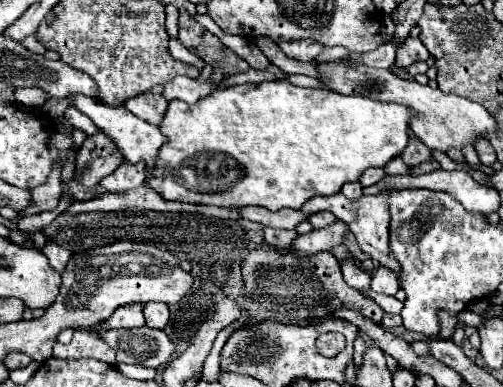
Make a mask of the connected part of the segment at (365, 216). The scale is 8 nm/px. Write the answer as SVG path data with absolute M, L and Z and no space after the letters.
M338 192L334 196L314 196L314 198L310 198L308 202L302 204L302 212L306 216L312 216L312 214L322 212L322 210L332 212L338 220L342 220L342 222L346 222L350 226L350 232L356 236L362 252L366 252L380 266L386 266L386 268L390 268L390 270L394 270L398 274L400 266L398 266L398 262L394 260L394 256L390 254L390 248L388 248L388 222L390 222L390 212L388 212L388 200L386 200L386 196L388 194L362 196L356 202L348 202L342 192Z

